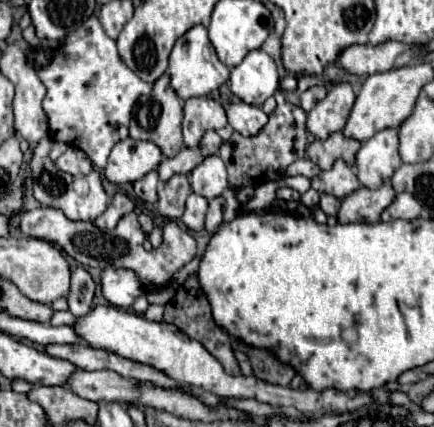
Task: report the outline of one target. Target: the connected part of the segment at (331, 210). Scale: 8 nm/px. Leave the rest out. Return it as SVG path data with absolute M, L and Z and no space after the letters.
M321 194L321 202L319 202L321 210L327 214L327 216L337 216L339 212L339 206L341 206L341 200L331 196L331 194Z

